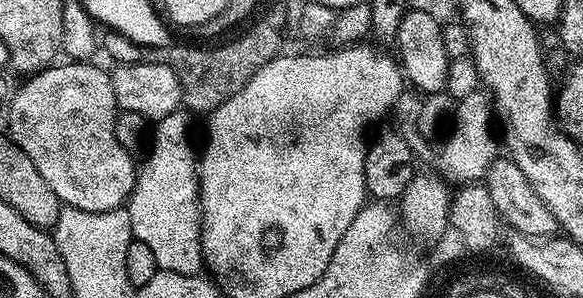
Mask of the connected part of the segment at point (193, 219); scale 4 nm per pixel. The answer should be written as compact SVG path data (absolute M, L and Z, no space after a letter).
M178 108L156 121L149 160L136 177L125 207L134 239L148 246L160 271L196 275L204 263L200 250L198 153L191 138L190 118L188 111Z

